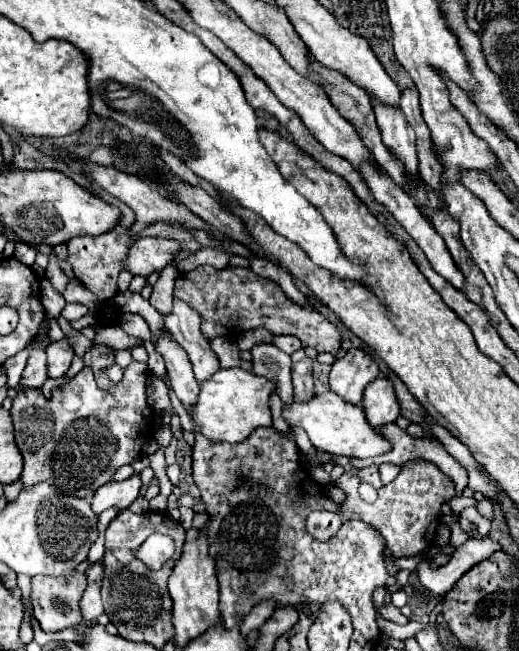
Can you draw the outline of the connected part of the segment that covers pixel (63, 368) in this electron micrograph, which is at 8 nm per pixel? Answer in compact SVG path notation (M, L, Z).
M68 340L52 342L46 346L46 356L48 356L48 378L62 378L72 362L74 350L68 344Z

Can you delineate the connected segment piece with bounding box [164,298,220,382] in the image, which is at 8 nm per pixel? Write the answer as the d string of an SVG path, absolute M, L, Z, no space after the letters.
M174 298L172 312L164 316L164 326L190 356L198 382L206 380L206 376L212 376L220 368L220 362L212 352L208 338L200 330L200 322L200 314L180 298Z

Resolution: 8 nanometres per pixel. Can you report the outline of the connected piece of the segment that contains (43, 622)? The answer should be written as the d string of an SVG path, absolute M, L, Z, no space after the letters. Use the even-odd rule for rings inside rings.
M72 574L50 578L36 576L32 578L32 602L34 618L38 620L44 632L60 632L78 624L78 600L86 588L84 574Z

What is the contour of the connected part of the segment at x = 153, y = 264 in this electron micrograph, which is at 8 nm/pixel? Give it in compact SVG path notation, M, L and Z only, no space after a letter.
M138 238L124 260L124 270L128 270L132 276L150 276L152 272L162 270L168 266L176 252L180 250L180 244L166 238Z

